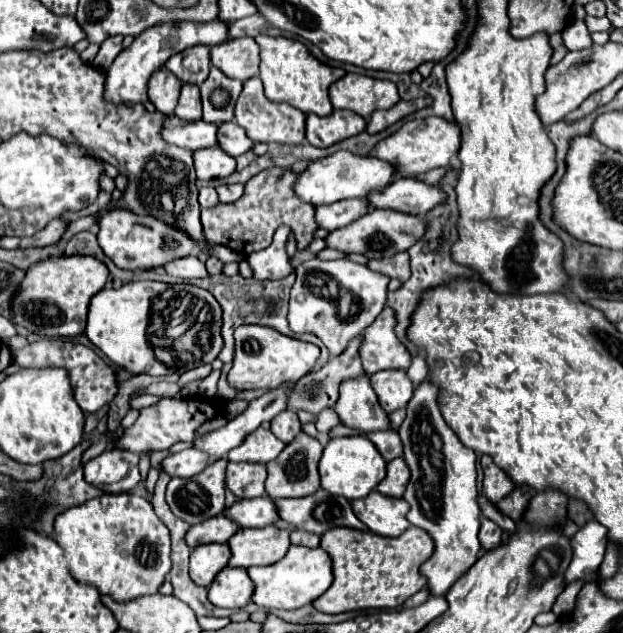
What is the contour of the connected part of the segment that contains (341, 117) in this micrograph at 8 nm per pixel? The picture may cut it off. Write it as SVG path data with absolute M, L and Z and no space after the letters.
M334 110L330 116L324 116L324 118L320 118L316 114L308 114L308 118L306 118L306 140L310 144L314 144L316 148L330 146L334 142L356 136L356 134L360 134L364 130L366 130L366 120L360 114L354 114L350 110Z

